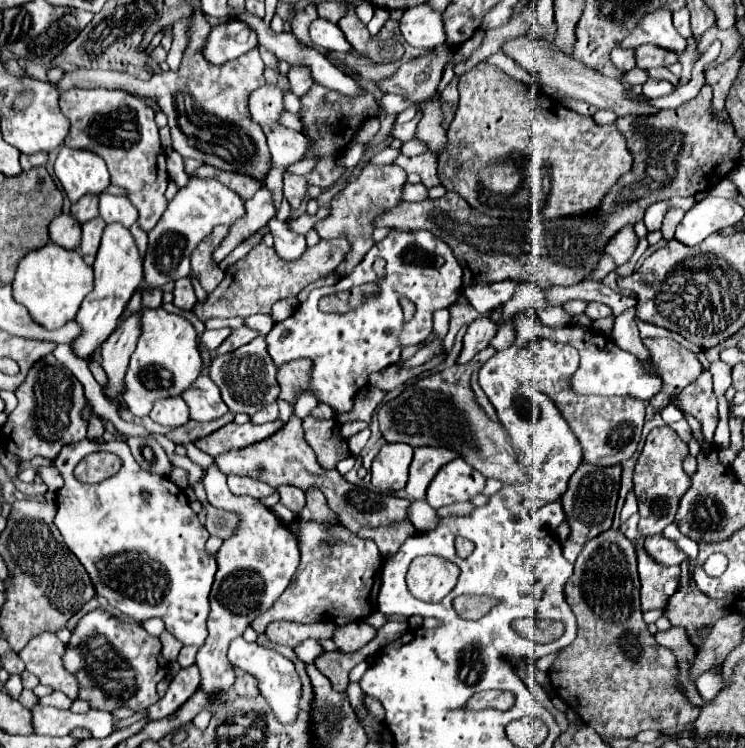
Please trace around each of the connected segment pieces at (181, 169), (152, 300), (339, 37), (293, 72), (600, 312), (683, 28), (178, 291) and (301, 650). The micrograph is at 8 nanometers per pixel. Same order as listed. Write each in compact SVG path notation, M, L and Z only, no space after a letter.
M177 151L167 153L167 171L169 177L177 183L177 187L183 187L189 179L189 175L185 173L185 165L183 165L183 157Z
M147 287L143 291L143 307L161 307L163 305L163 291Z
M315 19L309 31L315 47L323 47L327 51L351 51L351 45L343 37L343 31L327 19Z
M291 67L287 77L289 77L291 91L293 91L297 97L303 97L303 93L307 93L307 89L313 85L313 79L311 79L309 71L303 69L303 67Z
M587 303L585 313L595 321L595 319L601 319L601 317L611 315L611 309L607 305L603 305L603 303Z
M679 9L677 13L673 13L673 25L685 39L691 39L691 25L689 25L689 11L687 9Z
M189 277L175 281L173 295L175 295L173 305L177 305L179 309L185 309L185 311L189 311L189 309L195 305L195 301L197 301L197 297L195 297L195 293L193 293L193 287L191 287Z
M307 639L307 641L303 641L303 643L299 643L299 645L295 647L295 653L297 653L297 657L299 657L301 661L313 663L317 657L321 657L321 655L325 653L325 649L321 647L319 641Z

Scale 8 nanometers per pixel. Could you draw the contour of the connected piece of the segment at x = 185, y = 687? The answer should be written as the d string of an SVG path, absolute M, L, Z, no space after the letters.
M197 665L181 669L173 677L173 681L171 681L165 697L161 697L155 705L147 707L147 719L155 721L155 719L163 719L163 717L175 713L197 691L199 683L201 683L201 679L199 679Z

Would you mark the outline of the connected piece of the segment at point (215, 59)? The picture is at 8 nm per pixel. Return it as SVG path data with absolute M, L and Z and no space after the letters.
M231 19L211 27L203 57L207 57L211 65L223 65L245 55L253 47L257 47L257 33L249 25L243 25L243 21Z

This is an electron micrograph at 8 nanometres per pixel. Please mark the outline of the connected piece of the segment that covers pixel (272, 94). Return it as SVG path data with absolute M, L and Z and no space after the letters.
M265 85L251 93L249 97L249 111L251 119L261 127L273 127L281 125L281 115L285 111L283 105L283 93L277 85Z

